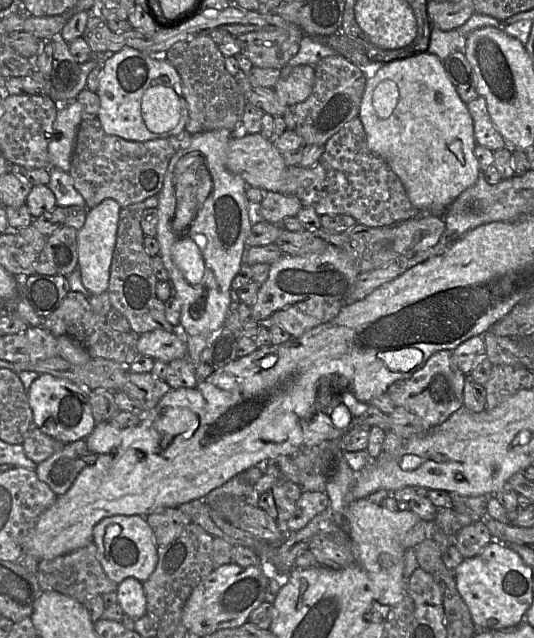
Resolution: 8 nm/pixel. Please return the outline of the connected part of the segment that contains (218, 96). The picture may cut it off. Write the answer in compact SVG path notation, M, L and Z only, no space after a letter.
M213 29L192 39L179 41L160 57L175 67L182 81L183 96L188 105L186 130L191 134L226 129L241 130L247 100L236 80L225 67L225 57L218 49L228 34L225 29Z

